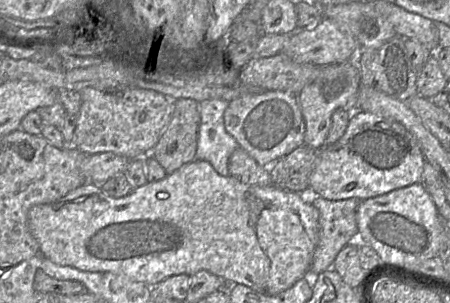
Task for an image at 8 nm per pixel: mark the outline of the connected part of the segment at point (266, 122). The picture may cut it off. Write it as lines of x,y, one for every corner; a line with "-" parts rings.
267,90
236,98
224,112
224,126
238,145
265,168
304,144
305,122
297,94
293,93

